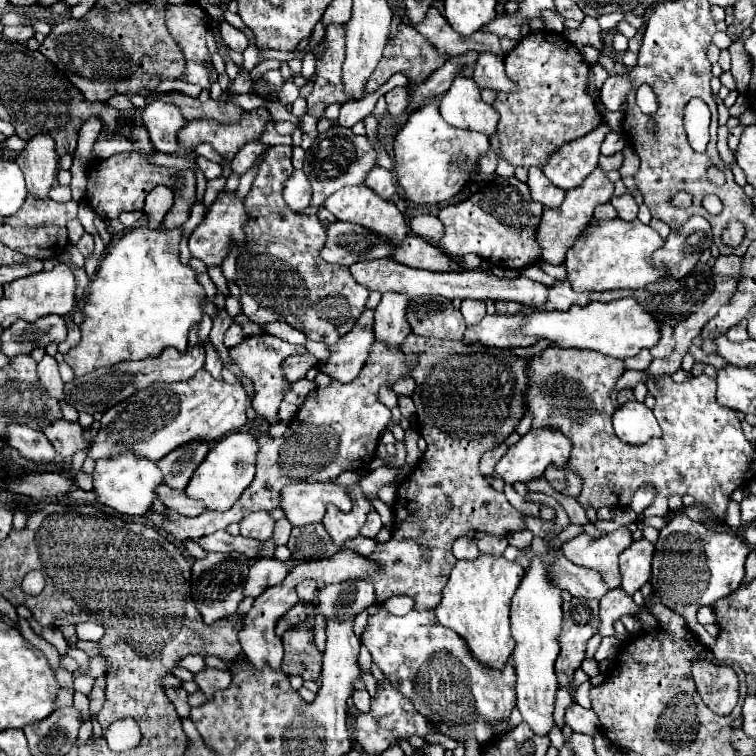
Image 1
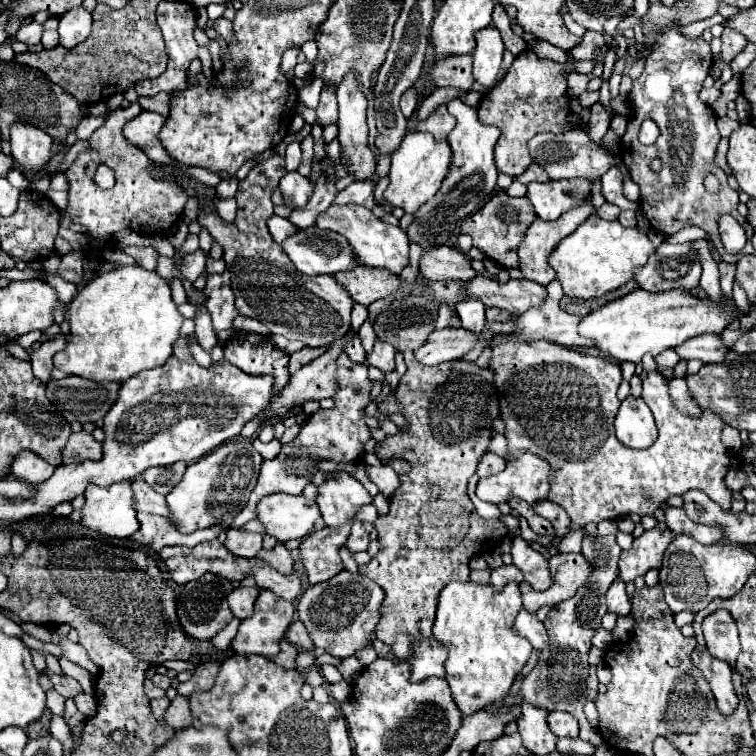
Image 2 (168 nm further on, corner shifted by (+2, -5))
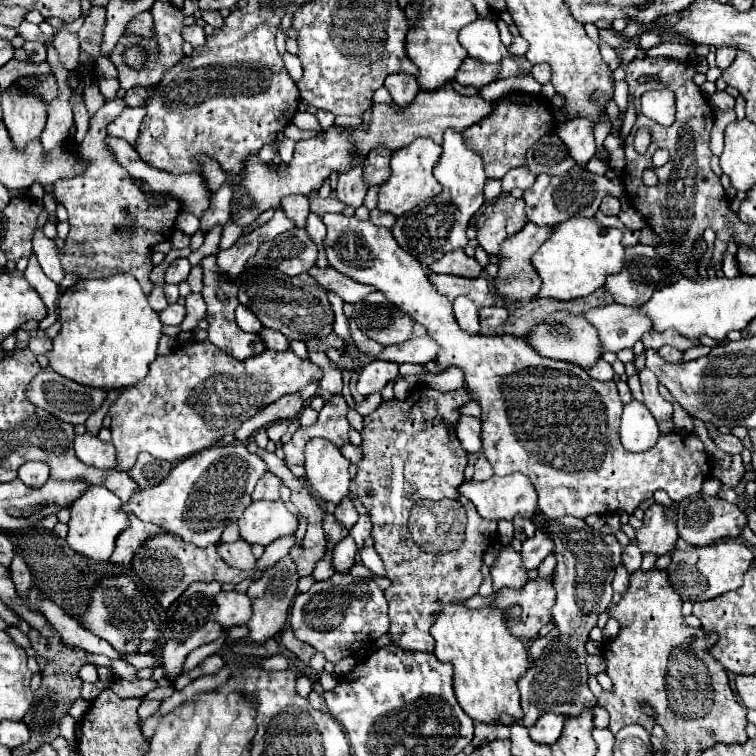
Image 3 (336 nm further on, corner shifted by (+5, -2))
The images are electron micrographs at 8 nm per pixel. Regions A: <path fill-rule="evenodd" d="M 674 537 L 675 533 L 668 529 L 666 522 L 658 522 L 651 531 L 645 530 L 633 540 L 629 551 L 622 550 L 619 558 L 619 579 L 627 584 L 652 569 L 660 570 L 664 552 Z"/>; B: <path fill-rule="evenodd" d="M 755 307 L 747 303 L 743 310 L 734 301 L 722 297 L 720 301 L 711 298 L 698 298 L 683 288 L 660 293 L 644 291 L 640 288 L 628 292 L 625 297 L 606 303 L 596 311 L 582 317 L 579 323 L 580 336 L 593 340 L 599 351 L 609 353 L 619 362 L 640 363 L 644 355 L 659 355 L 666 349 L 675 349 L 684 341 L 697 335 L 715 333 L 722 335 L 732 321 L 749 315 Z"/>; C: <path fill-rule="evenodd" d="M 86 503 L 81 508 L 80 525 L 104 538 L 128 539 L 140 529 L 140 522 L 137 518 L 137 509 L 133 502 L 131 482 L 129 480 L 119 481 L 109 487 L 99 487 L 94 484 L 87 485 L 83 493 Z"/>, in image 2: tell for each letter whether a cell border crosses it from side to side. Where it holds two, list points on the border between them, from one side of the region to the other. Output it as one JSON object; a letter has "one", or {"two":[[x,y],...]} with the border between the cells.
{"A":"one","B":"one","C":"one"}

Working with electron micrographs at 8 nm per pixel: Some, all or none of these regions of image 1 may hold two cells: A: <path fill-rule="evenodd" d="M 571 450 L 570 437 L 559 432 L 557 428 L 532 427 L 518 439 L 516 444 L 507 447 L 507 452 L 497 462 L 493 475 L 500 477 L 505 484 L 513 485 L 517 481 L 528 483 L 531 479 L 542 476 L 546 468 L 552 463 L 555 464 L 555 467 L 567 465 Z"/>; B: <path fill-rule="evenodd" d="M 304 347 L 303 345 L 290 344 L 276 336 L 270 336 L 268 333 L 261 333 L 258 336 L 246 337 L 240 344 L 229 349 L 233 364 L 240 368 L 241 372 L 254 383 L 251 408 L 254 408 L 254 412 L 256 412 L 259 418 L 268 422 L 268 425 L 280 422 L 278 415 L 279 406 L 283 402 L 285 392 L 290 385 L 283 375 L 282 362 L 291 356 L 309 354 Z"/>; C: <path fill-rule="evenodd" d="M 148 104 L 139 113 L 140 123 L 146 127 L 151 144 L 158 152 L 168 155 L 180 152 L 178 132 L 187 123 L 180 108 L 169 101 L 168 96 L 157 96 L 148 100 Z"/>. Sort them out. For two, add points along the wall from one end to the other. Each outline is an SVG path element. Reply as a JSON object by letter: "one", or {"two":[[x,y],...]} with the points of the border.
{"A":"one","B":"one","C":"one"}

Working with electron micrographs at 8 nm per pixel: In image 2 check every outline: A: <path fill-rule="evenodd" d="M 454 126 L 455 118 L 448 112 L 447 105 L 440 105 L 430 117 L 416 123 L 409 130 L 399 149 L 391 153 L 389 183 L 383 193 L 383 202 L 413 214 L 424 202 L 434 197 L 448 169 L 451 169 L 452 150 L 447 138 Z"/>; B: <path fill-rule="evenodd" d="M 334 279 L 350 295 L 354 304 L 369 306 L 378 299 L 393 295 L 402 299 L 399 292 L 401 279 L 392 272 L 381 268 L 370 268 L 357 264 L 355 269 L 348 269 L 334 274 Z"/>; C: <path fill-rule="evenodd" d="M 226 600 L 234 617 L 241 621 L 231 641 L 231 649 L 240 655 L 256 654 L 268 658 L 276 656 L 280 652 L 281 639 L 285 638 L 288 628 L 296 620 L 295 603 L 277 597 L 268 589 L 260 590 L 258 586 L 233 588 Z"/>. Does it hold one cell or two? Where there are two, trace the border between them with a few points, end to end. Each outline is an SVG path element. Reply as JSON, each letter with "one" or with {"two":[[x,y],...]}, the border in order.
{"A":{"two":[[409,132],[428,132],[436,140],[446,140]]},"B":"one","C":{"two":[[261,590],[255,598],[251,615],[241,621]]}}

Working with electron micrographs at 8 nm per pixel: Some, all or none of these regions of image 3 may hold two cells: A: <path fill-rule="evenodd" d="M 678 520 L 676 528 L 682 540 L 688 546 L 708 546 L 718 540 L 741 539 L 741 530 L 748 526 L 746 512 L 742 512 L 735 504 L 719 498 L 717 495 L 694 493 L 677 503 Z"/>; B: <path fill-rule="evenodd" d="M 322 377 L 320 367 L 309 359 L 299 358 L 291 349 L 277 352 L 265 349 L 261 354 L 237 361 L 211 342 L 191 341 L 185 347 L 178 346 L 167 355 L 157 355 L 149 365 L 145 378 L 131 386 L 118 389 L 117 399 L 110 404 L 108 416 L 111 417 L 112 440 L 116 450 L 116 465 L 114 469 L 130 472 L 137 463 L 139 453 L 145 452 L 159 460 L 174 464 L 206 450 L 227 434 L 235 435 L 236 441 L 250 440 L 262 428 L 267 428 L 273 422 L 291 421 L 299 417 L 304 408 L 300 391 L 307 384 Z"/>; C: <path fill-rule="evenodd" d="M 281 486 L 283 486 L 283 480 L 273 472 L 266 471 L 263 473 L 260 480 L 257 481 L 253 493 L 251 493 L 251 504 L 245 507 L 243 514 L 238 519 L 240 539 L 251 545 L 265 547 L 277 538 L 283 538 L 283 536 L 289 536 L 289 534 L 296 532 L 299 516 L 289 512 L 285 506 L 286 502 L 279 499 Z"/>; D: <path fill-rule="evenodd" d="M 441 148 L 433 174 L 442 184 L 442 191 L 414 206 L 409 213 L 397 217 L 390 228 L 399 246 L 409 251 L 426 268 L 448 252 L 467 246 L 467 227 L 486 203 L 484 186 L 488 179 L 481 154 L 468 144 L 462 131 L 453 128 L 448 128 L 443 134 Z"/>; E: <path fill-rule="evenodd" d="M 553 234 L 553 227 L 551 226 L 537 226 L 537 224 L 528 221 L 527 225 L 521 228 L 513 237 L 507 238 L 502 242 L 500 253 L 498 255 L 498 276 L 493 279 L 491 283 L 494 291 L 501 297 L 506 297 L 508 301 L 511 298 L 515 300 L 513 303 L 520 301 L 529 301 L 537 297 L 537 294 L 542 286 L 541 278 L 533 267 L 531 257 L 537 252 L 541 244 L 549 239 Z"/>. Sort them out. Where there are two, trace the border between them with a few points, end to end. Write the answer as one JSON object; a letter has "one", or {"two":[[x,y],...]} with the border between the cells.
{"A":"one","B":{"two":[[299,392],[289,391],[268,403],[246,420],[234,433]]},"C":{"two":[[278,499],[257,499],[251,501]]},"D":"one","E":"one"}

